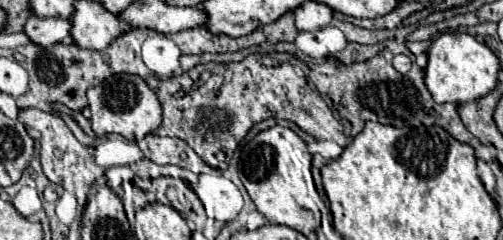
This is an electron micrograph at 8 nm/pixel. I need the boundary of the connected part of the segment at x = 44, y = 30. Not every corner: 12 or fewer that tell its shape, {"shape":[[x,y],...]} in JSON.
{"shape":[[28,17],[24,33],[36,45],[70,35],[70,21]]}

